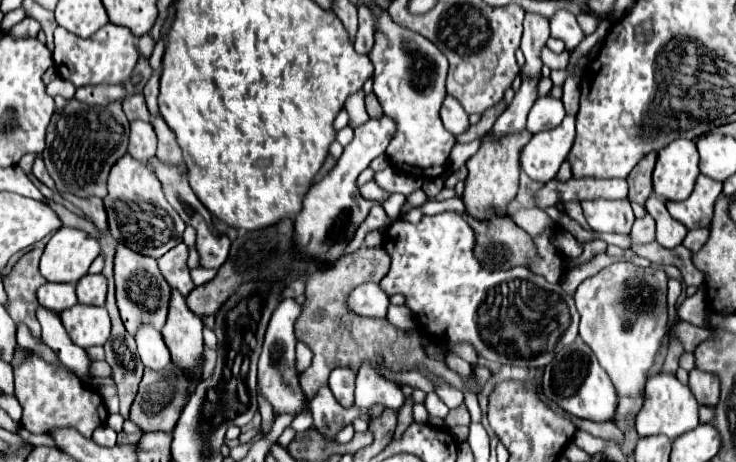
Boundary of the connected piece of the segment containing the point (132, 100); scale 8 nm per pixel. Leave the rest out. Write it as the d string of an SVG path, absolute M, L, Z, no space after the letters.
M141 93L127 97L121 105L123 105L123 113L127 115L129 121L135 121L135 119L151 121L151 115L149 115L149 111L147 111L147 105L145 105L145 99L143 99Z

